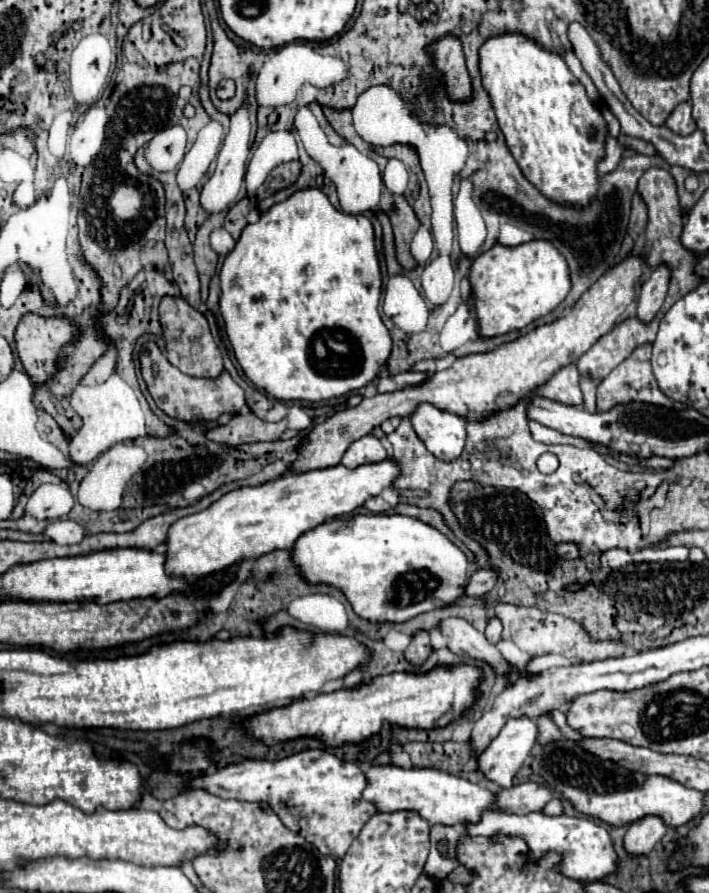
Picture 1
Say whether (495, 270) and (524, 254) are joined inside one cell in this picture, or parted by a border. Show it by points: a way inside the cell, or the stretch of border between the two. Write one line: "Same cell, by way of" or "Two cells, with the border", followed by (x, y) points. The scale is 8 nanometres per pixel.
Same cell, by way of (509, 265)

